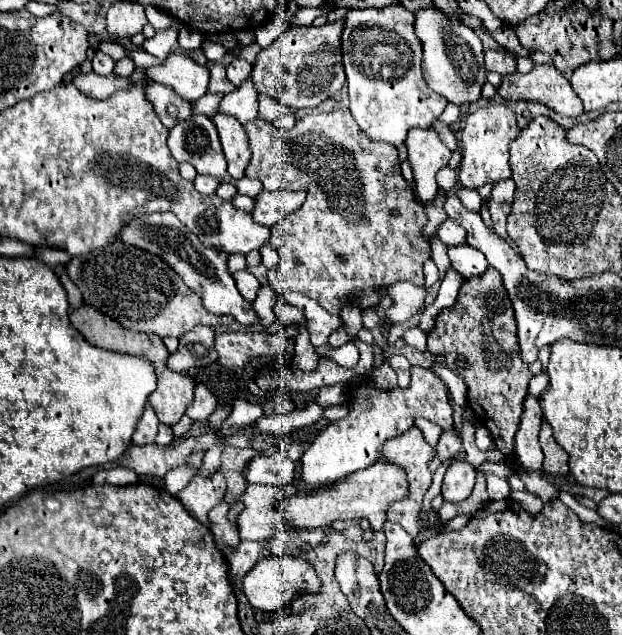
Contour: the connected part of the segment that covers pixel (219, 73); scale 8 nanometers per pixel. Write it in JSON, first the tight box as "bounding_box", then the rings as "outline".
{"bounding_box":[207,62,235,94],"outline":[[[209,62],[207,64],[209,68],[209,74],[211,74],[211,80],[209,80],[209,92],[215,94],[215,92],[223,92],[223,94],[229,94],[235,90],[235,86],[227,80],[225,76],[225,66],[223,64],[213,64]]]}

